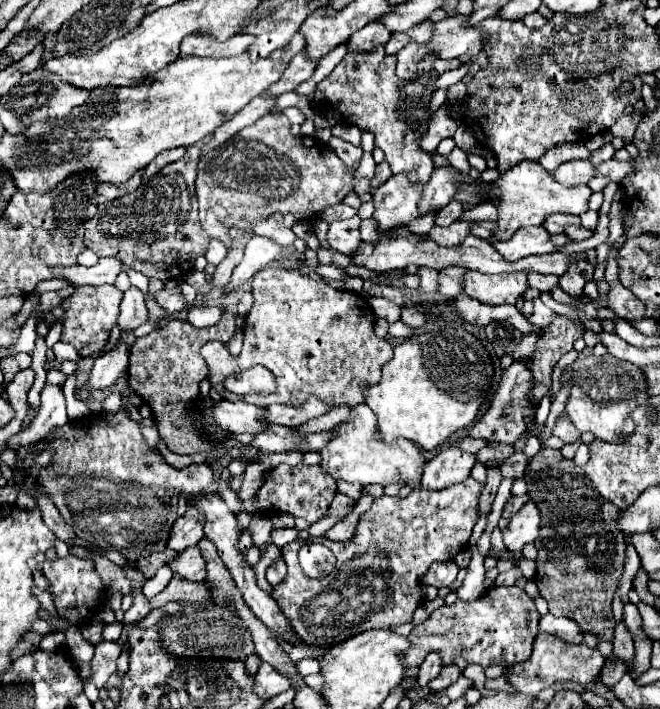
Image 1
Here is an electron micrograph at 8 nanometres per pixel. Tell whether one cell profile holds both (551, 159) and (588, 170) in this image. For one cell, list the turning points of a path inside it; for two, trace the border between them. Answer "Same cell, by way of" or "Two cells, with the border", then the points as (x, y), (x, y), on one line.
Two cells, with the border (552, 171), (555, 171), (561, 164), (564, 164), (569, 160), (587, 159)

